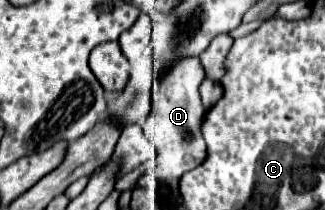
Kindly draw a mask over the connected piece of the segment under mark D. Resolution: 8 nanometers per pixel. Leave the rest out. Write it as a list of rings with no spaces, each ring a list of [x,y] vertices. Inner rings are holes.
[[[189,57],[175,63],[173,69],[153,89],[153,111],[143,125],[143,131],[155,145],[157,157],[153,171],[157,179],[163,183],[171,185],[173,181],[179,181],[183,173],[197,167],[205,157],[205,141],[199,131],[205,115],[199,97],[201,81],[203,81],[203,67],[197,57]]]

